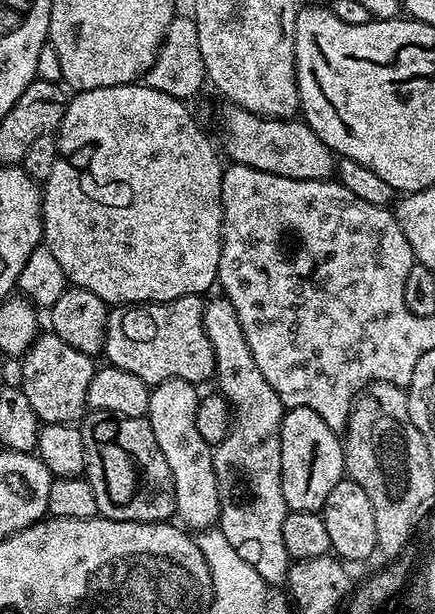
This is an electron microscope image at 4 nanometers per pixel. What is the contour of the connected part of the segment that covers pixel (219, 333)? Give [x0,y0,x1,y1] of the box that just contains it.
[203,295,291,587]

